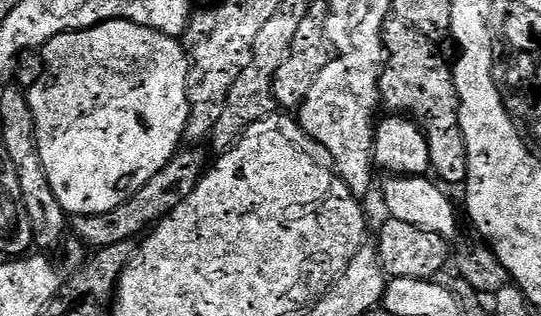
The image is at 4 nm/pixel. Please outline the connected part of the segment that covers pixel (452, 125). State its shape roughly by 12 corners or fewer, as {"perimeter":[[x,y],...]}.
{"perimeter":[[399,19],[383,24],[379,98],[419,124],[431,171],[467,181],[452,64]]}

